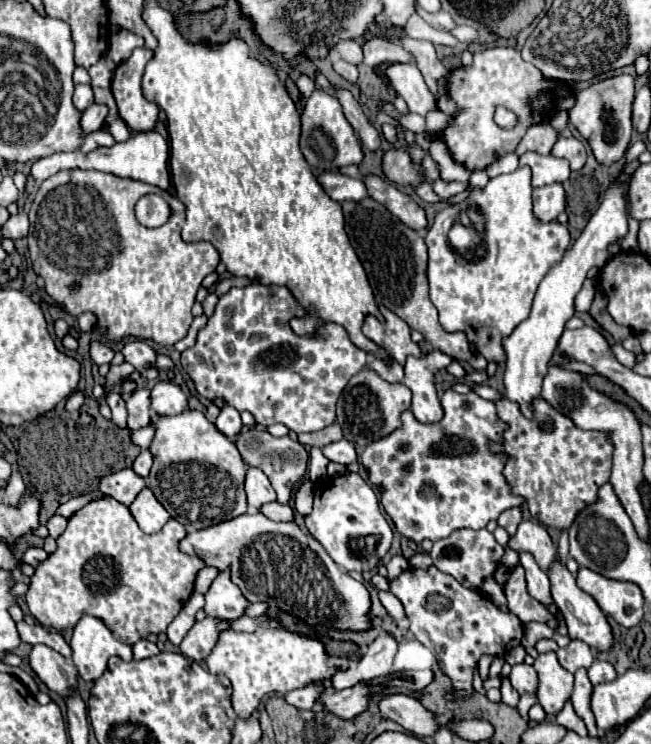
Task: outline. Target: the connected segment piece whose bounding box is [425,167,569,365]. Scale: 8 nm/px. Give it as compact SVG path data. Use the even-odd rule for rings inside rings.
M517 167L513 173L489 179L483 189L475 187L465 203L453 207L443 209L435 217L435 223L425 237L429 247L431 301L437 307L439 323L447 333L463 331L469 345L475 345L475 353L501 365L505 363L503 339L529 317L541 279L557 261L561 261L569 247L569 231L559 221L541 223L533 217L529 167ZM467 205L475 205L487 221L485 255L475 261L457 255L447 243L451 223L461 207ZM453 207L457 207L457 211L453 211Z

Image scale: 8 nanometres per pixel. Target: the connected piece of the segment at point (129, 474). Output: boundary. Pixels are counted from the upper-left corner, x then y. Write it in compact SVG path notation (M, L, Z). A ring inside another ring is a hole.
M123 469L113 475L103 477L99 491L103 491L105 495L111 495L113 499L117 499L123 505L131 505L135 501L135 497L141 493L141 489L145 489L145 487L147 487L145 479L135 475L133 469Z

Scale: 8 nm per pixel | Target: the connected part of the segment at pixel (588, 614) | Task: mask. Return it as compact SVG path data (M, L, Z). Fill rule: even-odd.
M559 557L555 559L555 563L549 569L549 579L551 579L551 593L553 593L553 601L559 605L559 609L565 615L567 621L567 629L569 629L569 637L571 639L579 639L583 643L587 643L593 649L599 651L607 651L613 645L613 635L611 635L611 627L607 623L607 617L603 615L603 611L599 609L599 605L595 603L595 599L591 595L587 595L583 589L577 587L575 577L569 573L569 569L559 561Z

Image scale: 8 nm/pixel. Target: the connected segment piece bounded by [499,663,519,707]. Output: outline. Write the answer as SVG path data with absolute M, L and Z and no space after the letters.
M503 663L503 669L501 669L501 687L499 689L501 689L501 701L507 703L507 705L511 705L511 707L515 707L519 703L519 693L509 683L509 671L511 671L511 665Z

